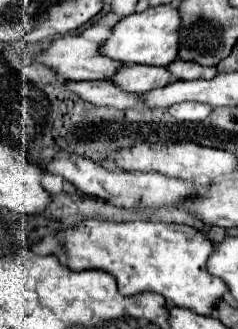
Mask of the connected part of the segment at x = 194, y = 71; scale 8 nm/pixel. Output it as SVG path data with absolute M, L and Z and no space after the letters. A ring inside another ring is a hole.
M176 59L174 63L168 65L168 71L176 79L212 79L218 75L216 67L206 67L206 65L196 65L192 61L180 61Z

